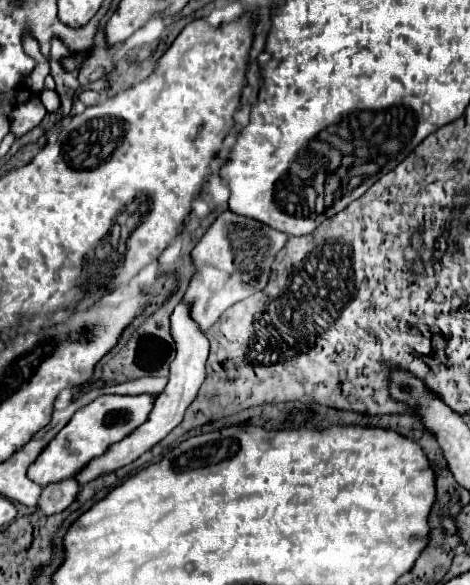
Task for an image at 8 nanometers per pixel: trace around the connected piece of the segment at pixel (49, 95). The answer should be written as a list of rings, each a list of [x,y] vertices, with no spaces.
[[[43,90],[39,96],[41,96],[41,102],[43,102],[43,106],[47,108],[47,112],[55,112],[55,110],[59,110],[61,100],[59,100],[59,96],[57,96],[55,90]]]

